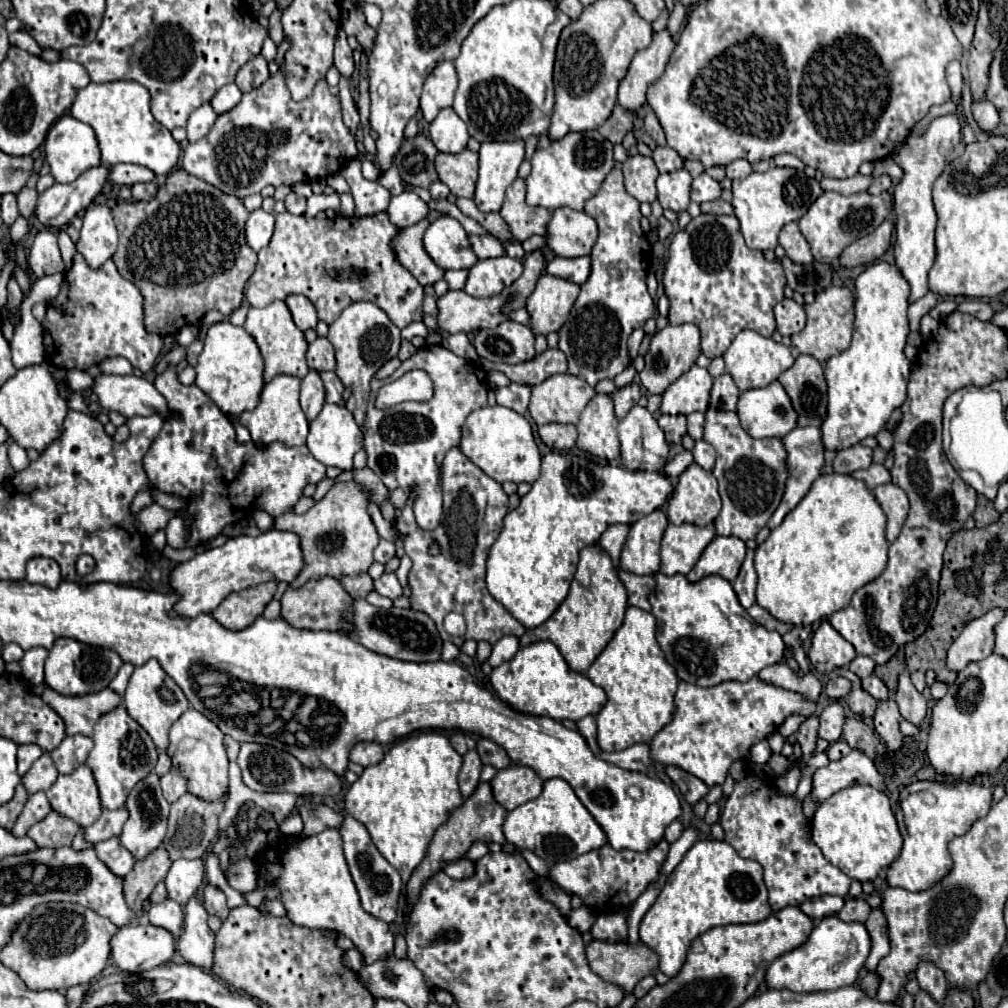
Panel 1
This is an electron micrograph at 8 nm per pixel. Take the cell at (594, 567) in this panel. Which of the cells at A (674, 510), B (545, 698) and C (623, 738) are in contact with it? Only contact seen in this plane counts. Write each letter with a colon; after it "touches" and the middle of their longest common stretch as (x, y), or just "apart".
A: apart
B: touches (559, 651)
C: touches (609, 640)

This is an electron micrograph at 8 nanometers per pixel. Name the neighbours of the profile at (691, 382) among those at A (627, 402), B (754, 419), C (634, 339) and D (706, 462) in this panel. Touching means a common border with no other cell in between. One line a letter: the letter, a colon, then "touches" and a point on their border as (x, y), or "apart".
A: apart
B: apart
C: apart
D: apart

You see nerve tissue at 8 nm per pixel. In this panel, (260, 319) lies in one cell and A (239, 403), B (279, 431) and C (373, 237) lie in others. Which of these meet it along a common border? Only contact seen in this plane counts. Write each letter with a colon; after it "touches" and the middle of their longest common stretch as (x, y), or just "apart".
A: touches (258, 348)
B: touches (284, 374)
C: touches (267, 304)

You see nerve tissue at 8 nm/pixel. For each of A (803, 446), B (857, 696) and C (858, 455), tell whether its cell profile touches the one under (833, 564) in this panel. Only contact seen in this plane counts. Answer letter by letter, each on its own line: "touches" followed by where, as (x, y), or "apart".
A: touches (798, 501)
B: apart
C: touches (842, 472)

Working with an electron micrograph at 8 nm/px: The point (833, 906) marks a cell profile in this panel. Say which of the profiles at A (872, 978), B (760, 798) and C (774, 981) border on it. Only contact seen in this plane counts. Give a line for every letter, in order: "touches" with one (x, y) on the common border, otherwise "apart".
A: apart
B: touches (820, 895)
C: touches (826, 916)

